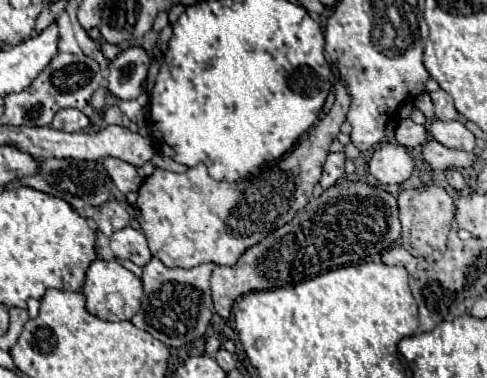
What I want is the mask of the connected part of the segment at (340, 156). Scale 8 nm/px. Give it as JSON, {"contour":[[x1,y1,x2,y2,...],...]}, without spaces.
{"contour":[[329,153,327,161,323,165,323,177,321,177,321,187,329,189,337,183,339,177,345,173,345,153]]}

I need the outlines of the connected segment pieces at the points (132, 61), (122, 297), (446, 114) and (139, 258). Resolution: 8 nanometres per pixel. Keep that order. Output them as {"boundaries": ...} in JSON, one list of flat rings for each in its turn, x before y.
{"boundaries":[[[129,47,109,63,107,91,117,99,135,99,141,93,141,83,147,77,149,55,143,47]],[[95,259,85,275,85,283,81,293,85,295,85,307,91,315,105,321,127,321,139,311,143,283,131,271,127,271,119,261,101,261]],[[437,89,431,93,431,101,435,105,435,117,441,119,441,121,451,121,451,119,457,119,459,113,457,109,453,107,453,99,443,91,443,89]],[[125,227,111,235,111,249,117,259,129,259,139,267,151,261,151,251,147,247,145,235,133,227]]]}

